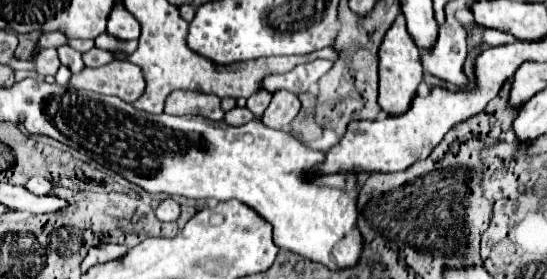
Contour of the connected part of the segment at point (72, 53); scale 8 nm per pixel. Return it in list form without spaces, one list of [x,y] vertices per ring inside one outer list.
[[[64,44],[64,46],[58,48],[58,56],[60,56],[60,62],[62,62],[64,66],[68,66],[72,72],[80,72],[80,68],[84,68],[82,54],[76,52],[74,48],[70,48],[68,44]]]

